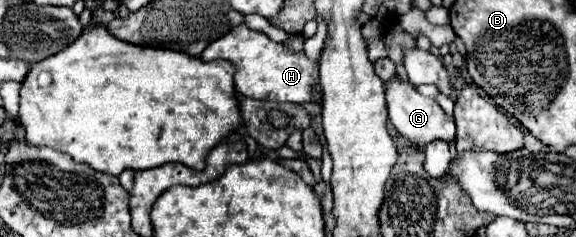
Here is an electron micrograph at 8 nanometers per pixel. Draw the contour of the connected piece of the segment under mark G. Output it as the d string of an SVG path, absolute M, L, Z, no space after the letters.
M397 76L385 86L385 94L387 94L387 110L389 110L389 120L393 122L393 126L397 128L397 132L411 140L413 144L419 146L427 146L433 140L445 140L445 142L453 142L455 140L455 122L451 116L447 116L441 106L433 100L433 98L425 98L417 92L417 88L413 88L409 82L399 80Z

